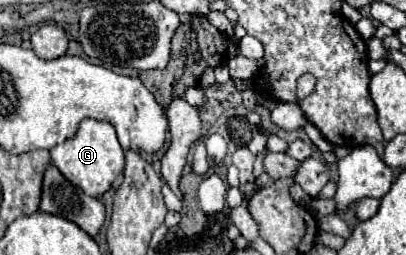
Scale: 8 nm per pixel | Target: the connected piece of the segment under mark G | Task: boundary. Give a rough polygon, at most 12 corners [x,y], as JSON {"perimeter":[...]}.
{"perimeter":[[86,118],[50,150],[52,164],[88,196],[124,170],[108,122]]}

